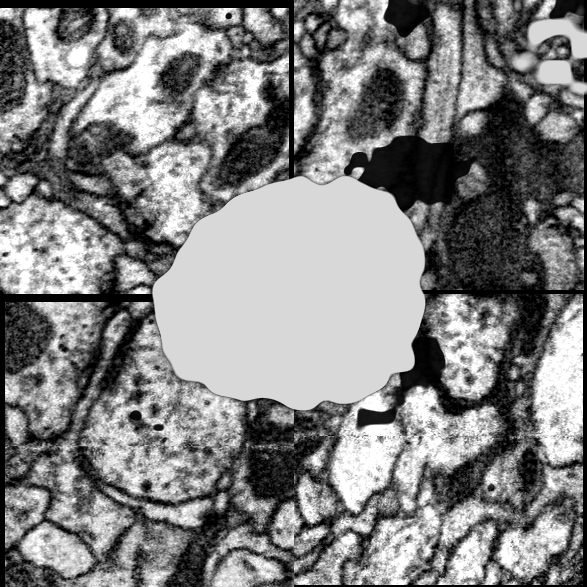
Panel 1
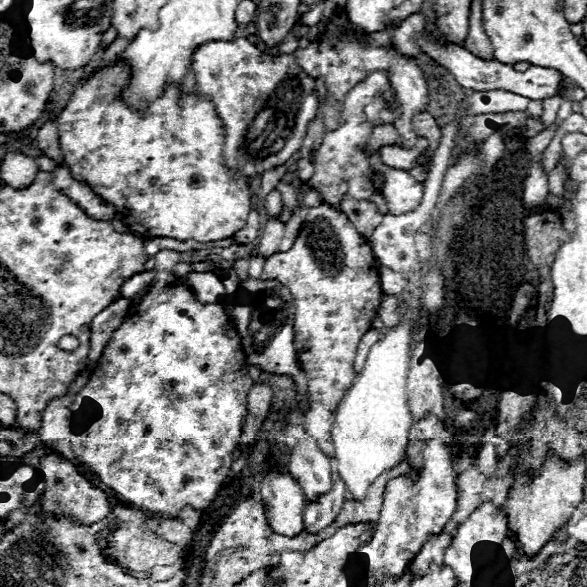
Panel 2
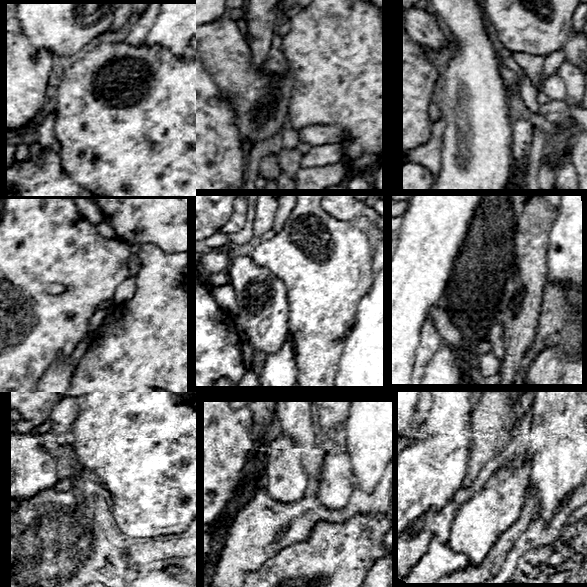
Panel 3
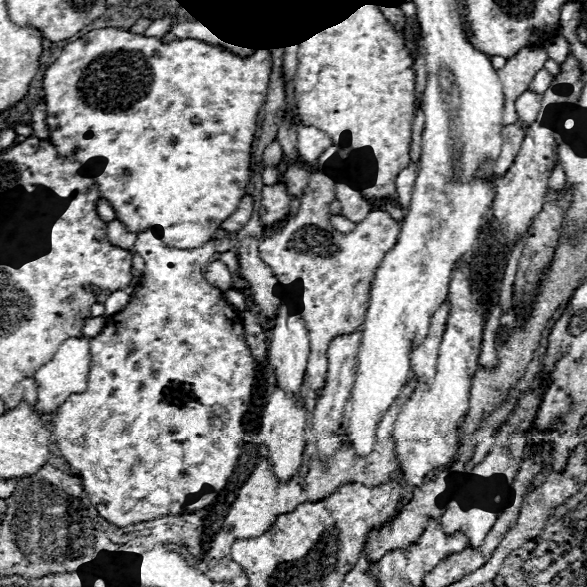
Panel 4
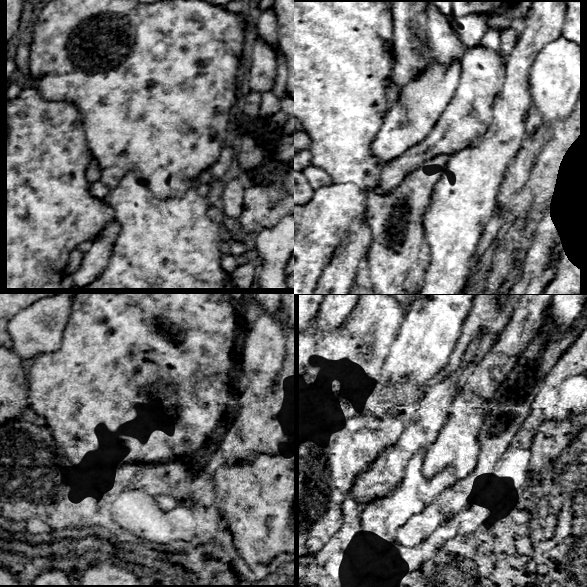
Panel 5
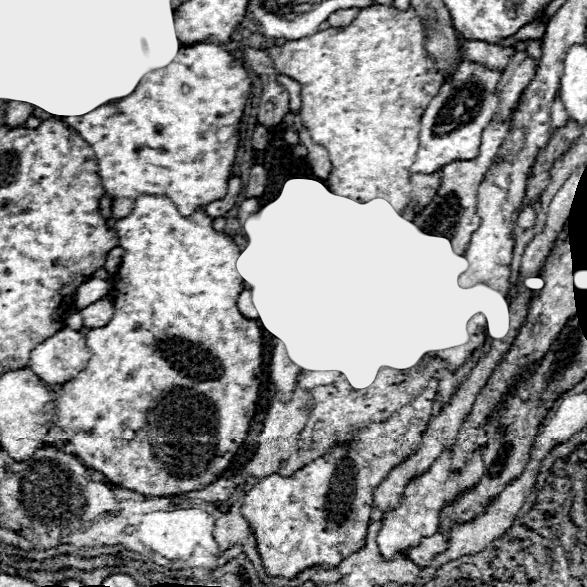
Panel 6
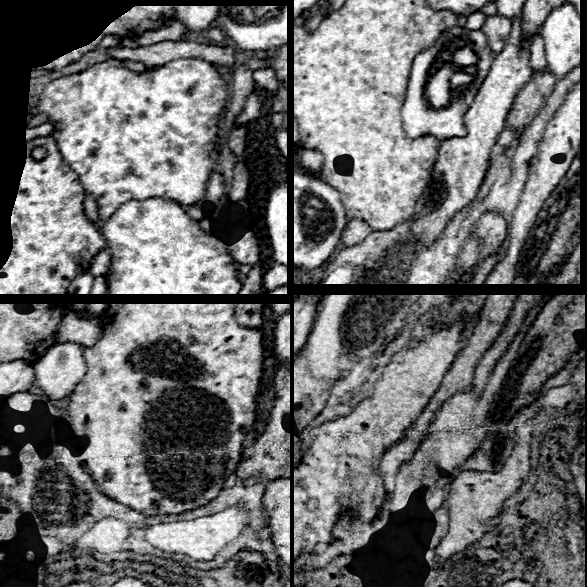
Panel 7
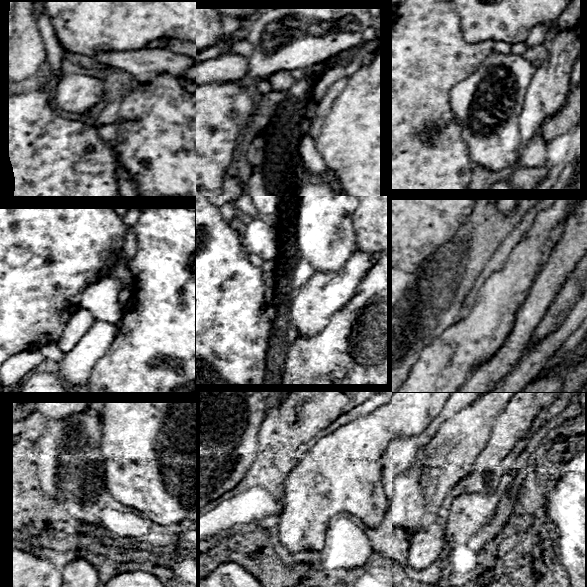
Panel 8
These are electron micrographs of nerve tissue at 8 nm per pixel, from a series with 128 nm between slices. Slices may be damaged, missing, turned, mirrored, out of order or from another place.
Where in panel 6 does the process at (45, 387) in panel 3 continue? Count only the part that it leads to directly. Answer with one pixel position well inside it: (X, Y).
(63, 358)

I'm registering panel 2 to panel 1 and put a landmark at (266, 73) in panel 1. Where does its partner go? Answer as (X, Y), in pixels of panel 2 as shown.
(271, 65)

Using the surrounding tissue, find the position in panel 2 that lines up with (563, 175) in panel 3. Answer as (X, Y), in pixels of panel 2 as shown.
(552, 183)

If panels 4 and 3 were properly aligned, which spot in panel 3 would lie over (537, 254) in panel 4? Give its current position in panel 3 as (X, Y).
(531, 246)

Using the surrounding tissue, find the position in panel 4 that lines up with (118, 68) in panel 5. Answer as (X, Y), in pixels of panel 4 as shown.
(132, 108)

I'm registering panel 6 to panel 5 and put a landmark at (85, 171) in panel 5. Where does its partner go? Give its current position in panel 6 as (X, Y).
(100, 211)

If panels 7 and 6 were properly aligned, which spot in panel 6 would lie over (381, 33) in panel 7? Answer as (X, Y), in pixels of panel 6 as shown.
(400, 49)

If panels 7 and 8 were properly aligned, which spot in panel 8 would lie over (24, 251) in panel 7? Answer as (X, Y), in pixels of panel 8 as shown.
(54, 252)

